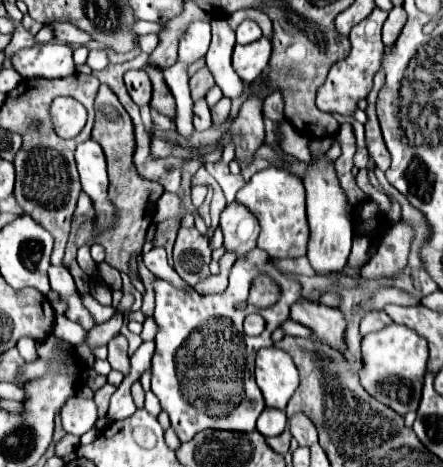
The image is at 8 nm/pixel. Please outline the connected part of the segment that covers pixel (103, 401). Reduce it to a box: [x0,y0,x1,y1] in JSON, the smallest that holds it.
[95,384,117,416]

